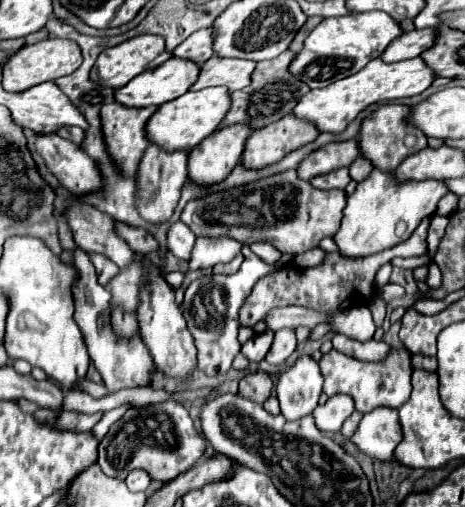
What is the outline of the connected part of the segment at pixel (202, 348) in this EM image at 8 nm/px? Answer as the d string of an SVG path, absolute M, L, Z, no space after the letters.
M243 246L241 252L243 252L245 260L235 274L229 274L229 276L211 274L211 276L203 276L203 278L191 282L191 286L185 292L185 300L181 304L183 318L187 320L187 328L193 334L195 346L199 350L199 370L203 370L207 376L219 376L231 368L233 358L241 350L241 346L237 342L237 330L239 330L237 312L239 312L241 304L245 302L245 296L249 296L253 284L261 276L283 266L281 262L265 264L259 256L255 256L249 250L249 246Z

